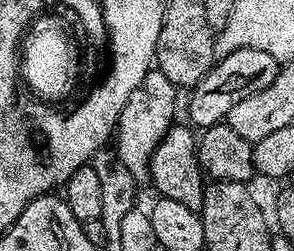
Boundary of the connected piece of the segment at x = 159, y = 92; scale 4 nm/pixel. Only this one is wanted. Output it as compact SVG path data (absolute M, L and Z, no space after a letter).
M151 68L148 76L140 80L136 92L128 96L128 104L124 104L124 112L120 112L116 131L116 142L118 138L116 155L137 180L149 179L150 161L170 127L175 125L174 113L178 110L178 94L180 94L179 87L174 86L172 80L164 76L164 72Z

